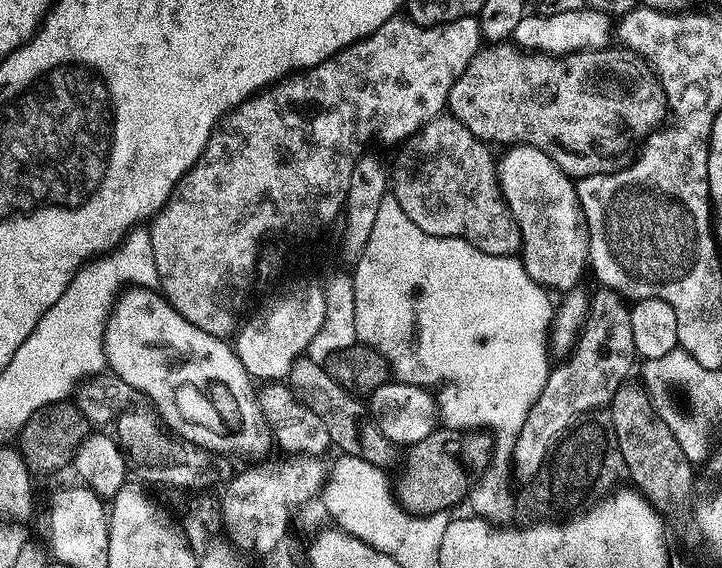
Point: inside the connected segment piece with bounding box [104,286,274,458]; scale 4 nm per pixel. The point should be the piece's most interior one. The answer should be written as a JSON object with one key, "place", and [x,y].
{"place":[180,369]}

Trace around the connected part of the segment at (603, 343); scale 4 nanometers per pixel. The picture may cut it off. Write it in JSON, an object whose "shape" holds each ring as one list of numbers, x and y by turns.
{"shape":[[599,287,598,292,594,292,590,298,589,312,587,322,584,323,584,328,580,334,579,339,577,340,576,347,572,351,572,355,566,360,563,361,562,364,558,368,553,367,549,371,548,380,546,382,546,386,542,390,542,394,539,395,538,402,531,407,530,414,527,415,526,422,523,423,522,430,519,432,518,438,515,440,515,450,512,452,512,461,514,463,514,468,516,468,520,472,525,472,525,474,531,474,533,472,537,472,537,470,542,466,542,462,548,456,550,447,553,443,559,439,561,433,565,431,572,424,572,421,575,420,579,416,583,416,585,413,590,411,597,411,607,407,614,397,616,391,629,379,629,372,636,362,636,347,634,346,634,338,633,338,633,330,630,323,630,314,631,307,629,303,625,300,625,297,621,296,619,292,614,291,612,288]]}

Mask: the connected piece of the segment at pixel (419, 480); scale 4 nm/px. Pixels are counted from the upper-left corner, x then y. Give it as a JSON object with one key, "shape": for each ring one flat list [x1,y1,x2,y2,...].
{"shape":[[447,426,426,434,422,442,411,445,404,456,400,473,394,476,394,495,401,508,410,516,429,516,448,512,463,501,470,491,468,475,476,468,472,448,464,441,465,433]]}

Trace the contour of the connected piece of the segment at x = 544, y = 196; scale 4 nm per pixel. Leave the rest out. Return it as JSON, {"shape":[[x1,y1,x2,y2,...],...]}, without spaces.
{"shape":[[517,144,505,152,508,153,498,160,500,189,520,228,526,274,545,290,556,294,569,292,583,281,580,279,590,264,588,227,573,177,565,174,540,148]]}

